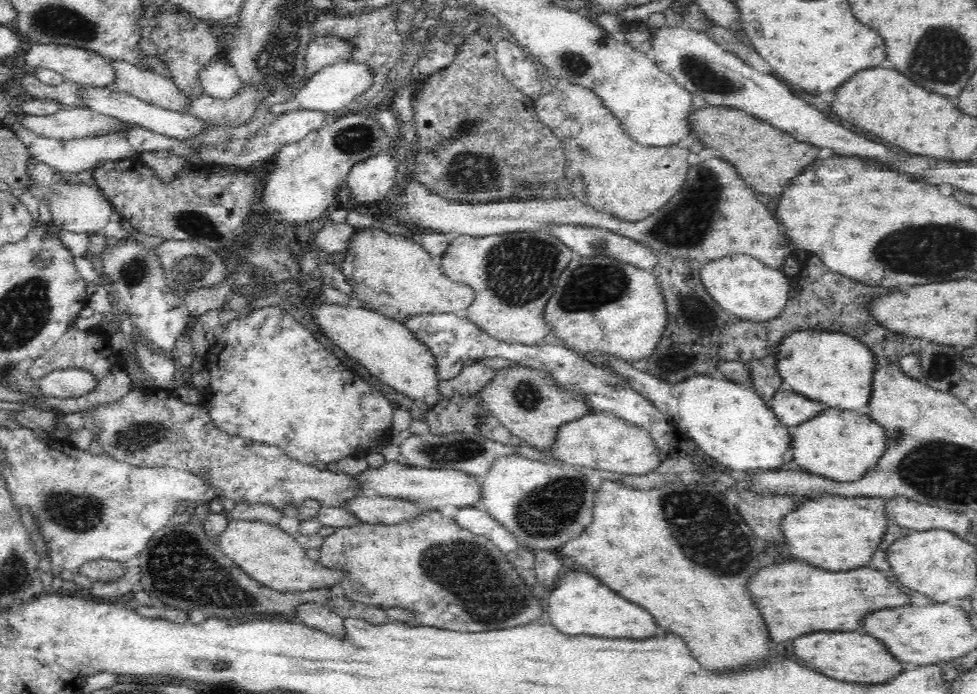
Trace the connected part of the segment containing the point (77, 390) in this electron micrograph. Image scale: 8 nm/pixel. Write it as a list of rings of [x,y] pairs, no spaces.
[[[66,368],[40,377],[36,384],[46,396],[80,398],[94,392],[100,384],[100,379],[89,369]]]

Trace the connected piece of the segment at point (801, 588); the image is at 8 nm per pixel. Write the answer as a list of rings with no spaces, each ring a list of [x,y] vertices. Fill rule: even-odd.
[[[786,562],[770,566],[758,572],[750,582],[750,590],[758,608],[762,610],[770,634],[776,642],[798,638],[802,634],[818,630],[854,632],[862,626],[862,620],[884,608],[901,608],[912,605],[912,598],[894,586],[883,573],[872,568],[856,568],[850,572],[830,572],[806,562]],[[802,618],[802,620],[788,620]]]

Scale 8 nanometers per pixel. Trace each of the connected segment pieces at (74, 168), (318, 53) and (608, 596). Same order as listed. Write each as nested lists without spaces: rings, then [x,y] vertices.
[[[14,122],[11,130],[16,134],[18,140],[26,146],[32,158],[58,172],[78,173],[86,170],[96,170],[100,164],[108,162],[116,163],[139,157],[139,153],[132,148],[128,139],[122,135],[109,135],[96,138],[57,139],[35,134],[32,130],[26,128],[26,126],[19,124],[19,122]]]
[[[336,35],[313,37],[305,56],[303,84],[317,71],[329,64],[345,61],[354,54],[354,43]]]
[[[574,570],[561,574],[558,586],[551,592],[547,614],[560,632],[569,636],[600,636],[600,638],[642,640],[656,637],[661,629],[646,608],[618,596],[600,580]]]

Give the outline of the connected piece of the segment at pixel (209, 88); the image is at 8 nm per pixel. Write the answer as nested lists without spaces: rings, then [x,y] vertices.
[[[221,55],[216,56],[200,69],[199,79],[206,95],[217,98],[231,98],[243,86],[236,68]]]

